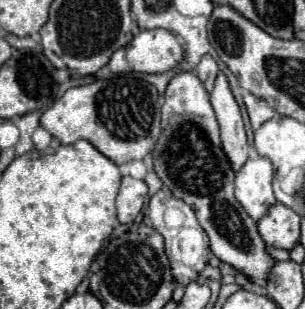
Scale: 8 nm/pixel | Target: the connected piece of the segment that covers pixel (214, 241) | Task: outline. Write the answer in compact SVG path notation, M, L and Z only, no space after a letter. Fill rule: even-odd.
M180 71L168 83L166 93L164 93L164 107L162 107L162 135L154 147L152 157L154 157L156 175L172 191L172 195L180 197L184 203L188 203L196 211L196 219L198 219L200 227L210 237L212 253L220 261L232 265L238 273L246 275L252 283L264 287L264 281L268 281L268 269L272 269L274 259L266 251L266 243L256 229L256 221L242 209L242 205L234 197L234 171L232 171L226 155L222 153L218 123L216 123L208 93L206 93L202 81L194 73Z

